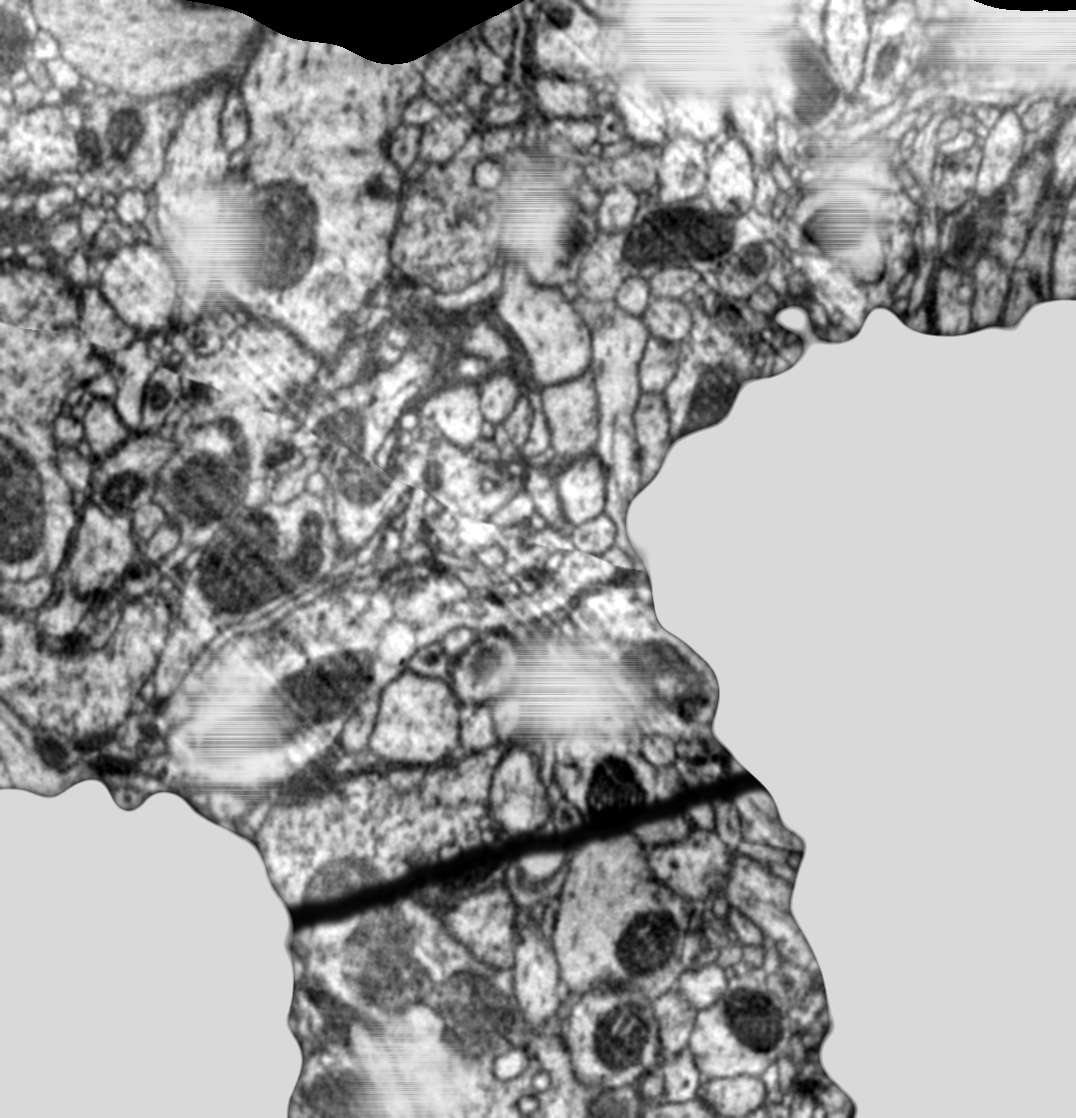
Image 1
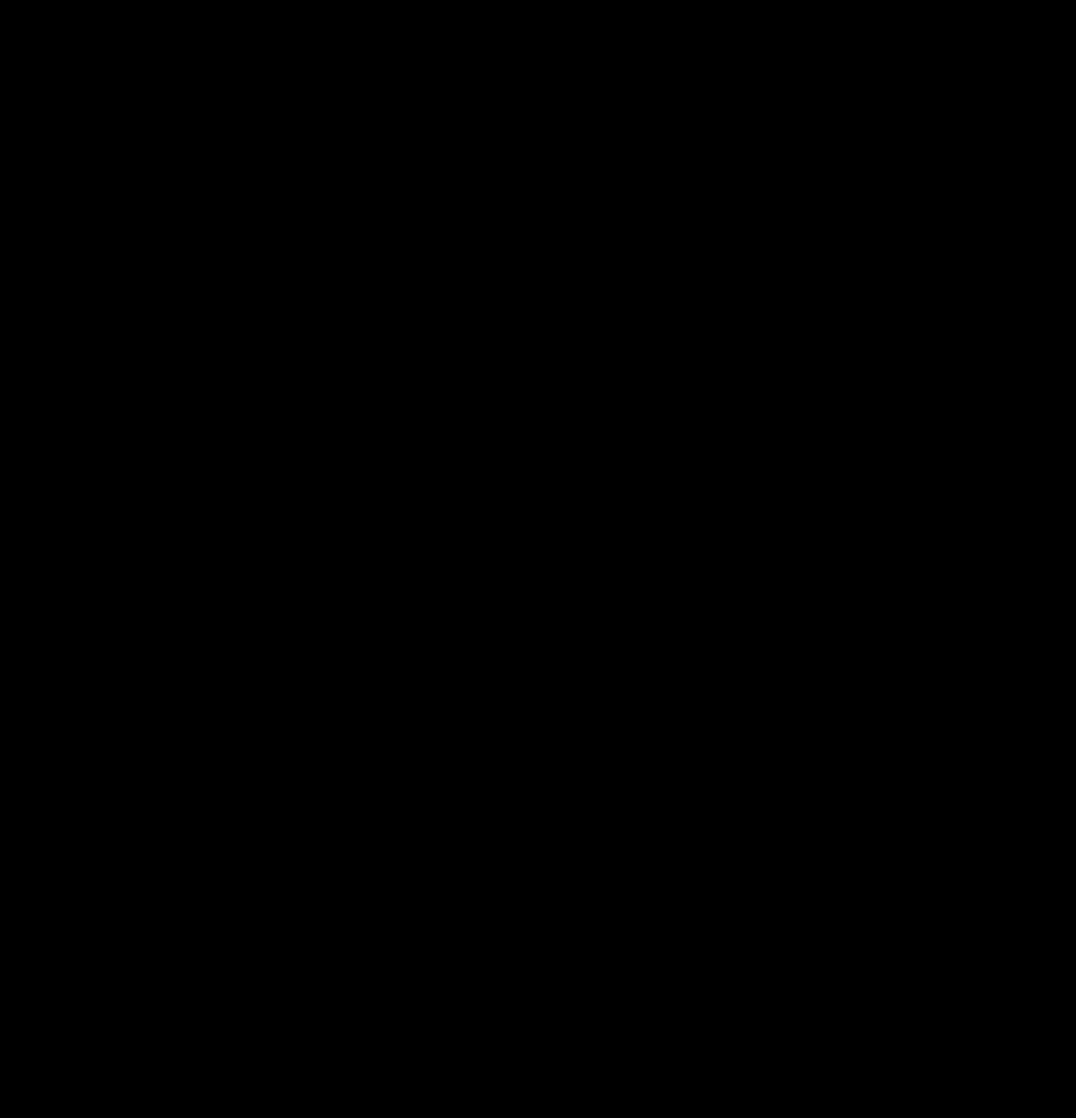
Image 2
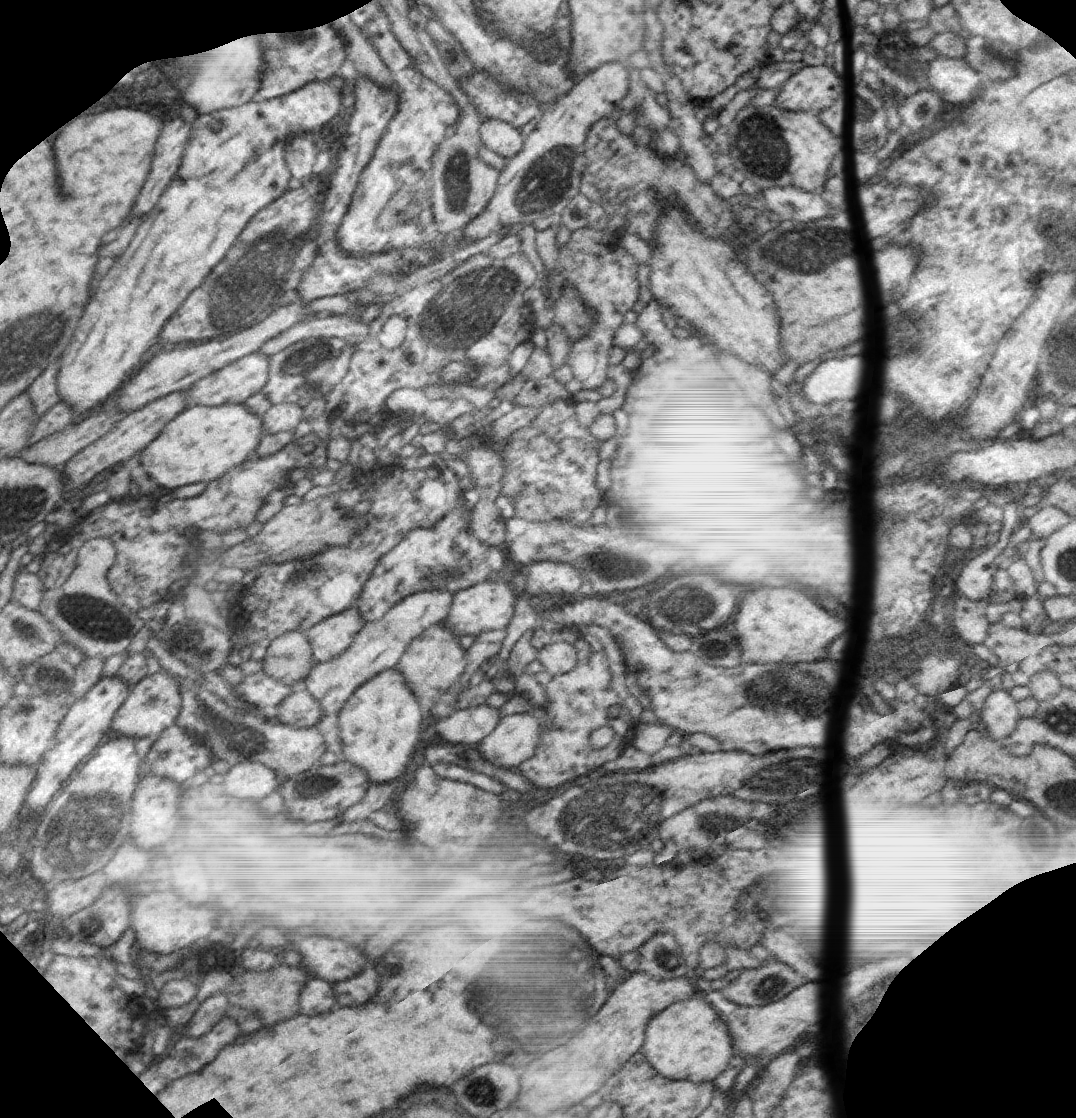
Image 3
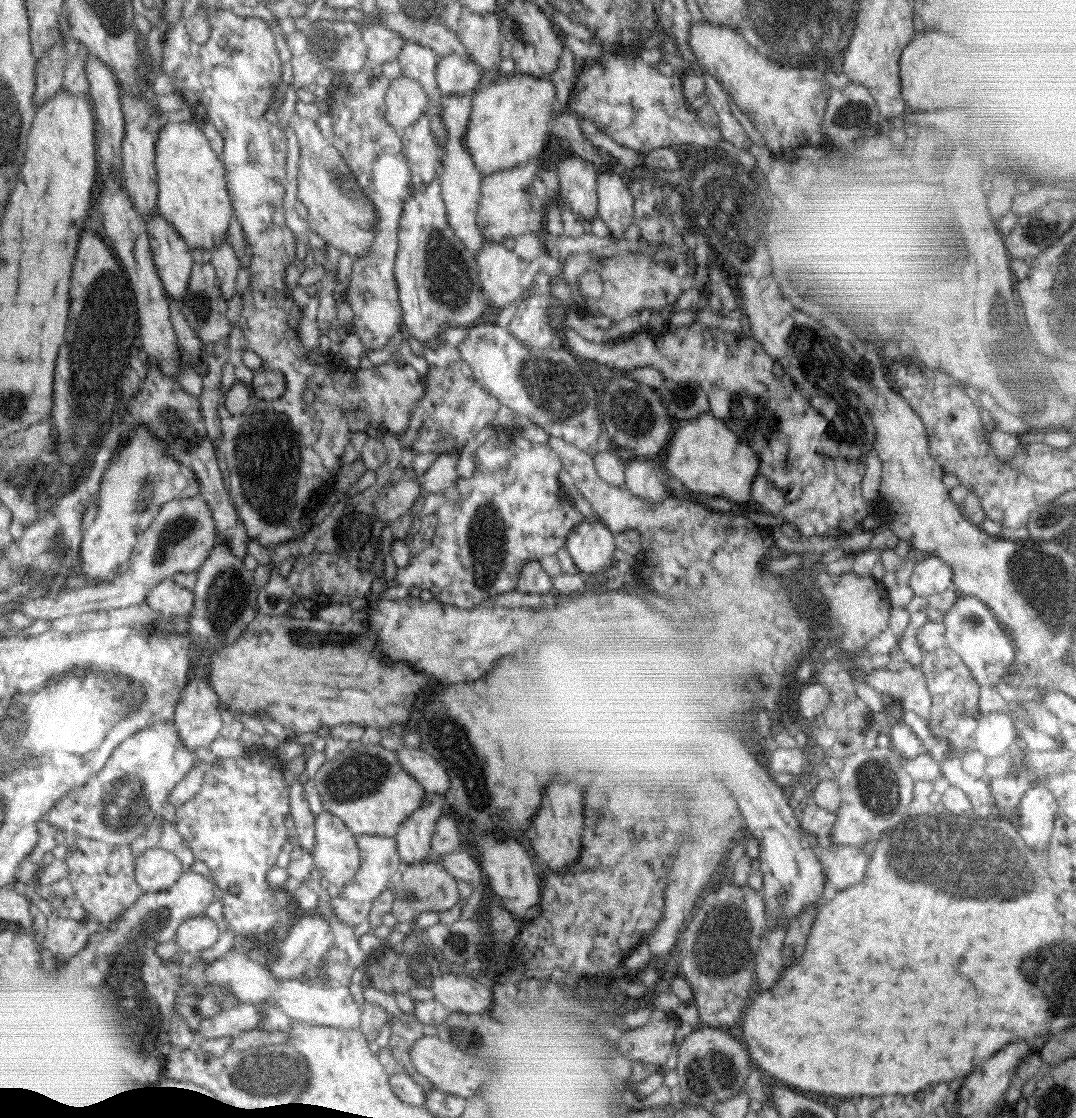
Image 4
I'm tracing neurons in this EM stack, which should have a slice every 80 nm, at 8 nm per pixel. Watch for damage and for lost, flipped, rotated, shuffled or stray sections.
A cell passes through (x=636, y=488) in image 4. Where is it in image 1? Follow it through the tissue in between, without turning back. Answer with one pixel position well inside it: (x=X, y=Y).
(x=477, y=727)

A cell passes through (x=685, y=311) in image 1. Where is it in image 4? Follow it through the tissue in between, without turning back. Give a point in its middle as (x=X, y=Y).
(x=404, y=102)

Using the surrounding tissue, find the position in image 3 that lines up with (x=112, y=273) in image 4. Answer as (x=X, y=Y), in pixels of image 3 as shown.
(x=218, y=322)

